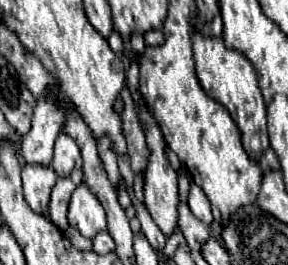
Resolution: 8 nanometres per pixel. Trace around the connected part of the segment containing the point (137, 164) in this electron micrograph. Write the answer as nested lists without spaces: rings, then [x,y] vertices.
[[[131,101],[125,103],[125,109],[121,113],[123,119],[123,135],[127,141],[127,155],[131,159],[131,169],[135,173],[135,181],[133,181],[133,189],[139,201],[143,201],[143,169],[147,165],[147,157],[149,157],[149,149],[145,143],[145,135],[143,129],[135,117],[135,111],[131,109]]]

